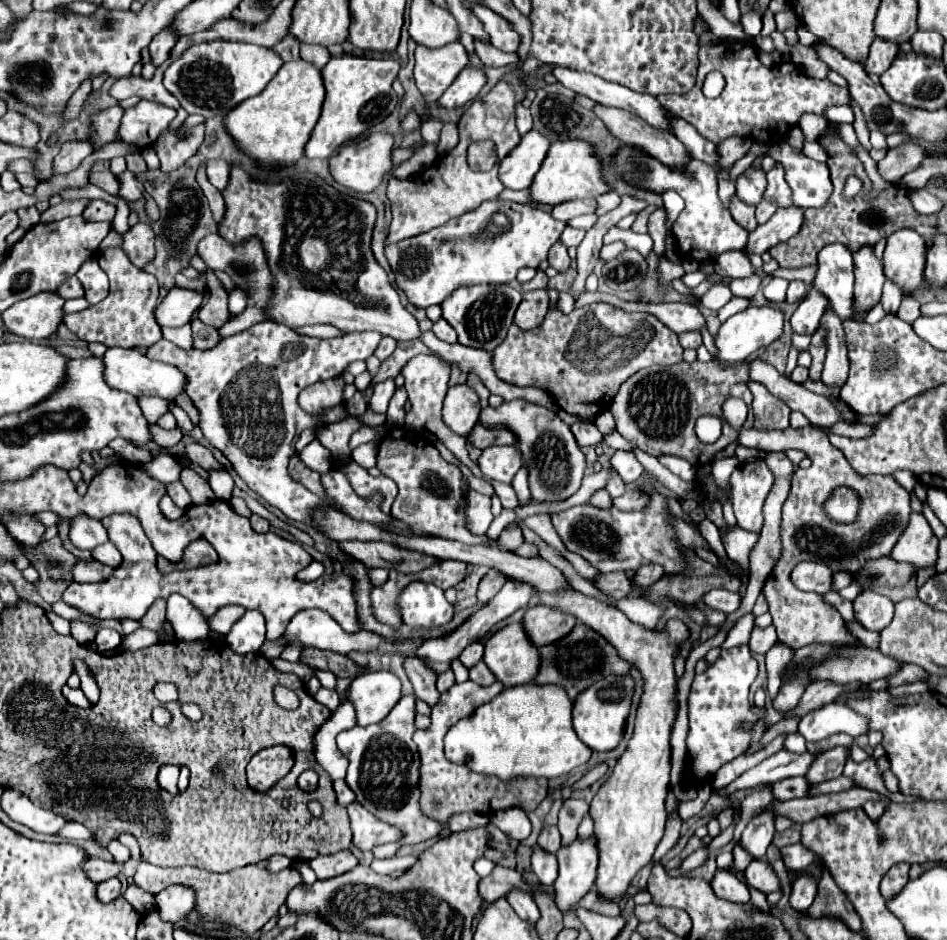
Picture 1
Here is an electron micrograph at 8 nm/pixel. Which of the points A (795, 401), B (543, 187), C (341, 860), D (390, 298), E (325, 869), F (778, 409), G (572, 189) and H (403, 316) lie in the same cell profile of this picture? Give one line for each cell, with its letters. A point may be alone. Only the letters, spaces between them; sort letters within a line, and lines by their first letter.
A
B G
C E
D H
F

